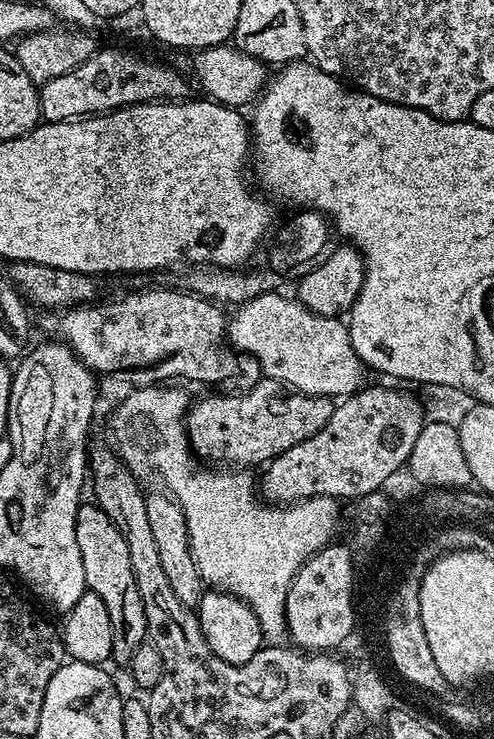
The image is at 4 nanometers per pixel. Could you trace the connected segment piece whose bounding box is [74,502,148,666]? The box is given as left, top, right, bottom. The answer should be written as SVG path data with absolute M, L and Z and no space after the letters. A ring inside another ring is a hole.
M95 502L81 503L76 515L74 534L78 538L78 551L82 554L82 571L86 574L87 591L98 594L102 602L106 602L106 610L110 613L110 627L114 630L114 646L112 647L112 660L127 665L128 659L138 650L140 644L145 643L148 627L146 626L146 610L142 610L142 594L138 594L138 582L134 580L134 566L130 566L130 554L126 547L126 538L110 522L110 518Z

